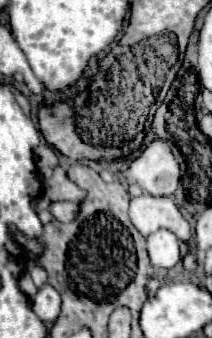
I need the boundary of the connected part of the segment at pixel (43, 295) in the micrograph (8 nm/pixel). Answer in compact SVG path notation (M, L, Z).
M42 284L38 292L30 296L30 304L42 322L54 322L60 314L60 294L50 284Z

